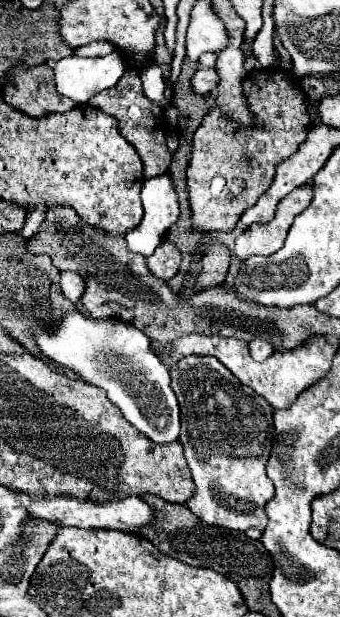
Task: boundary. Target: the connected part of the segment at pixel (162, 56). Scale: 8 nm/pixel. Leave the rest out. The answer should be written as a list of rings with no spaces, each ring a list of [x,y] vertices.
[[[159,24],[159,28],[157,28],[153,62],[155,62],[155,64],[171,64],[171,54],[169,54],[169,50],[167,50],[167,46],[165,46],[165,40],[163,40],[163,24]]]

